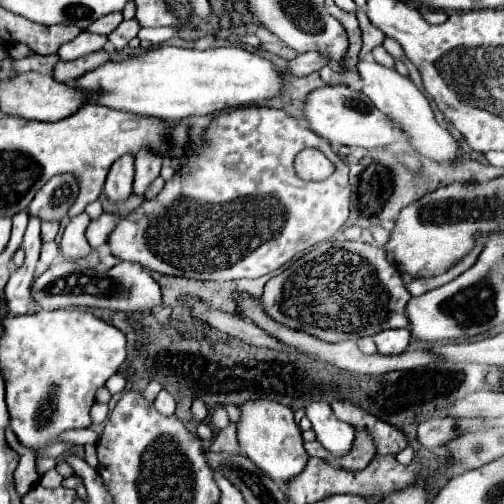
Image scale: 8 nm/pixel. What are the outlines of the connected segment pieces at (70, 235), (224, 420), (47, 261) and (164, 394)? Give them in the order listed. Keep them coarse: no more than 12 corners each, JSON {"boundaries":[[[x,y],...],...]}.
{"boundaries":[[[87,214],[71,218],[61,244],[67,258],[79,260],[91,252],[85,230]],[[223,406],[215,408],[211,414],[213,430],[221,430],[229,424]],[[43,242],[41,266],[51,266],[57,254],[55,242]],[[161,390],[155,408],[163,416],[173,416],[175,400]]]}

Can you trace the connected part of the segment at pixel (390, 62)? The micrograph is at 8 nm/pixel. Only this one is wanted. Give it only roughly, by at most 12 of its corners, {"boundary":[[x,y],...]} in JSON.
{"boundary":[[383,46],[373,50],[375,62],[381,66],[394,67],[394,58]]}

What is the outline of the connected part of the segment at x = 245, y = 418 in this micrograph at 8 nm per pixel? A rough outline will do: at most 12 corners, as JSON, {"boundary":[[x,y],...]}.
{"boundary":[[241,404],[237,440],[277,484],[305,468],[293,410]]}

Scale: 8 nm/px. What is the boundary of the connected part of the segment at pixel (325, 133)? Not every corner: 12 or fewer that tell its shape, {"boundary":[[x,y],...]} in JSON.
{"boundary":[[345,84],[303,102],[303,124],[333,146],[377,148],[403,138]]}

